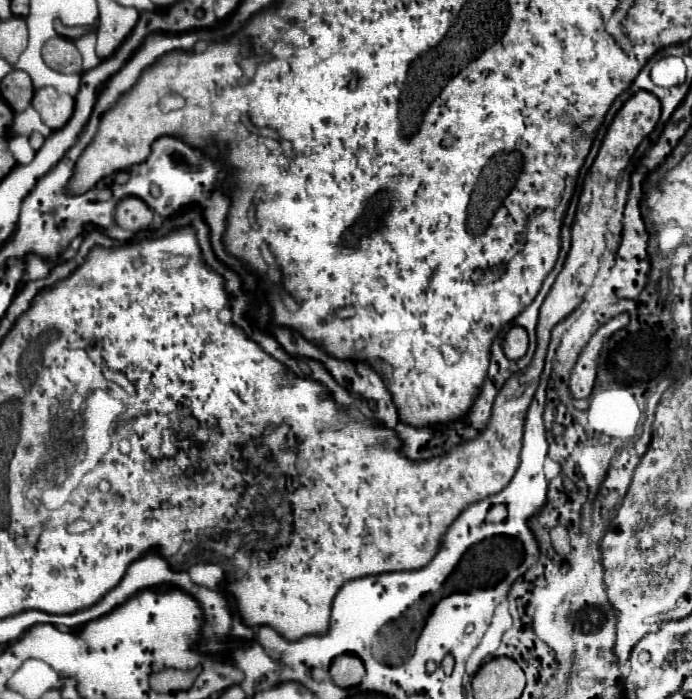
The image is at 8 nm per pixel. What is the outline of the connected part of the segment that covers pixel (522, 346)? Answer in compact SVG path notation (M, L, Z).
M518 325L516 327L510 327L510 331L504 337L502 349L504 349L504 355L508 359L520 359L526 353L526 349L528 349L526 329L524 327L518 327Z

